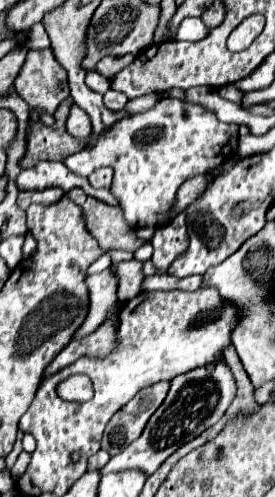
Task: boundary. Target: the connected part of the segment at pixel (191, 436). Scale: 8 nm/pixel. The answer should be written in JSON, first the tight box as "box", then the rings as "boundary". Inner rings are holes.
{"box":[101,362,235,474],"boundary":[[[225,362],[195,368],[187,374],[173,378],[171,390],[163,406],[159,406],[159,410],[149,418],[143,434],[135,442],[131,442],[123,452],[113,456],[101,468],[101,474],[131,470],[131,468],[147,472],[147,474],[155,472],[175,450],[195,440],[195,436],[199,436],[203,430],[211,428],[225,414],[233,398],[235,398],[235,380]]]}

